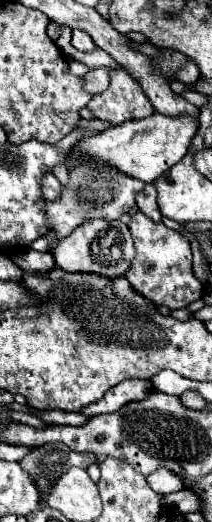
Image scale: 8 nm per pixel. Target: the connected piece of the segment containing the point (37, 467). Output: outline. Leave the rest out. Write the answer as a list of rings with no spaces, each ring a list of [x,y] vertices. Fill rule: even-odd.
[[[52,442],[36,448],[20,462],[26,468],[26,472],[34,476],[38,490],[42,490],[42,500],[44,500],[54,478],[58,478],[64,472],[64,466],[88,468],[90,464],[96,462],[96,456],[92,452],[74,452],[62,442]]]

